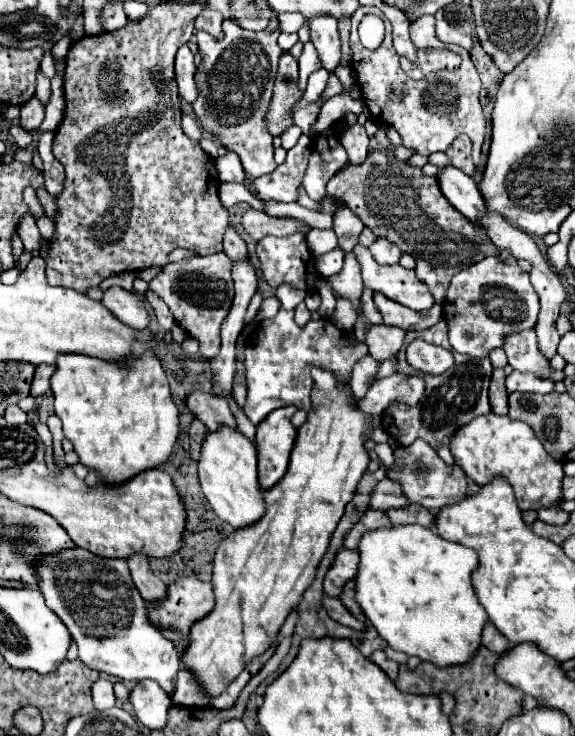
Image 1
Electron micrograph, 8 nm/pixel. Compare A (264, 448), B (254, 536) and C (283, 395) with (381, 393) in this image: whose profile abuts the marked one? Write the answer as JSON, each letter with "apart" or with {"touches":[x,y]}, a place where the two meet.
{"A":"apart","B":{"touches":[364,409]},"C":"apart"}

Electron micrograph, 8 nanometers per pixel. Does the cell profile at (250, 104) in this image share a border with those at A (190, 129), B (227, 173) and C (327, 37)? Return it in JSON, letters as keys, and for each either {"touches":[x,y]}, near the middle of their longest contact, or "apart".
{"A":{"touches":[200,124]},"B":{"touches":[239,159]},"C":"apart"}

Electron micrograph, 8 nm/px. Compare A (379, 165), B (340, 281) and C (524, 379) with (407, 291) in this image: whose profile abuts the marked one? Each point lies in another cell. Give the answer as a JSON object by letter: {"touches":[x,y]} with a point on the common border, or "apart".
{"A":{"touches":[425,285]},"B":{"touches":[360,268]},"C":"apart"}

